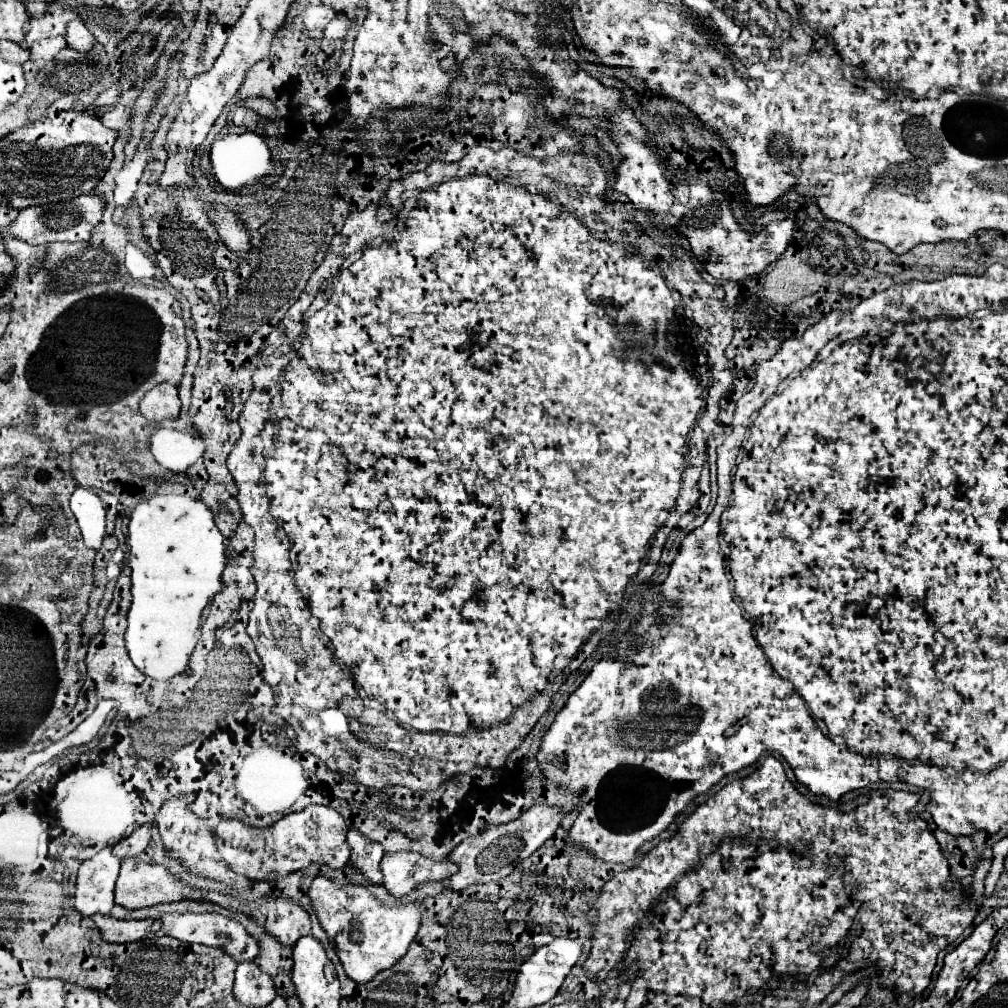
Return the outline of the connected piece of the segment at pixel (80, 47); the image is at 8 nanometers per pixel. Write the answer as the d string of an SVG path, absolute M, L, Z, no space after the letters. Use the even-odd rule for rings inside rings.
M73 20L67 26L67 44L77 52L89 52L95 44L95 36L87 30L83 20Z

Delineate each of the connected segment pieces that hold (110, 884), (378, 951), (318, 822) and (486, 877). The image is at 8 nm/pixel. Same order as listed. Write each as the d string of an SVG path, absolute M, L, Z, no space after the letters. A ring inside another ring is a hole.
M103 848L93 858L85 860L77 872L75 910L83 916L109 914L113 908L113 890L119 876L121 860L111 854L111 848Z
M315 878L307 892L315 916L333 944L345 974L353 982L369 982L377 972L395 966L405 954L419 930L421 906L405 904L399 908L383 906L367 888L353 884L333 884L327 878Z
M311 804L305 810L289 814L263 830L255 830L241 820L221 822L217 828L217 850L233 872L251 882L273 882L275 878L283 878L311 864L325 864L333 870L343 868L349 862L349 846L345 844L345 838L347 824L339 812L327 806Z
M535 804L527 812L523 812L515 822L503 826L489 826L487 832L475 838L467 838L467 842L461 842L449 858L453 864L459 866L459 870L449 878L449 890L459 892L473 884L487 884L509 876L521 860L531 856L547 838L555 834L561 818L563 814L559 808Z

